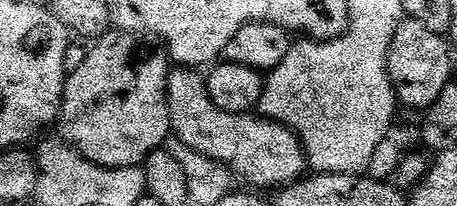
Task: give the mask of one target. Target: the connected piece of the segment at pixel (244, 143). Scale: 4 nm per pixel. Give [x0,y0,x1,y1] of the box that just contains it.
[168,70,305,189]

